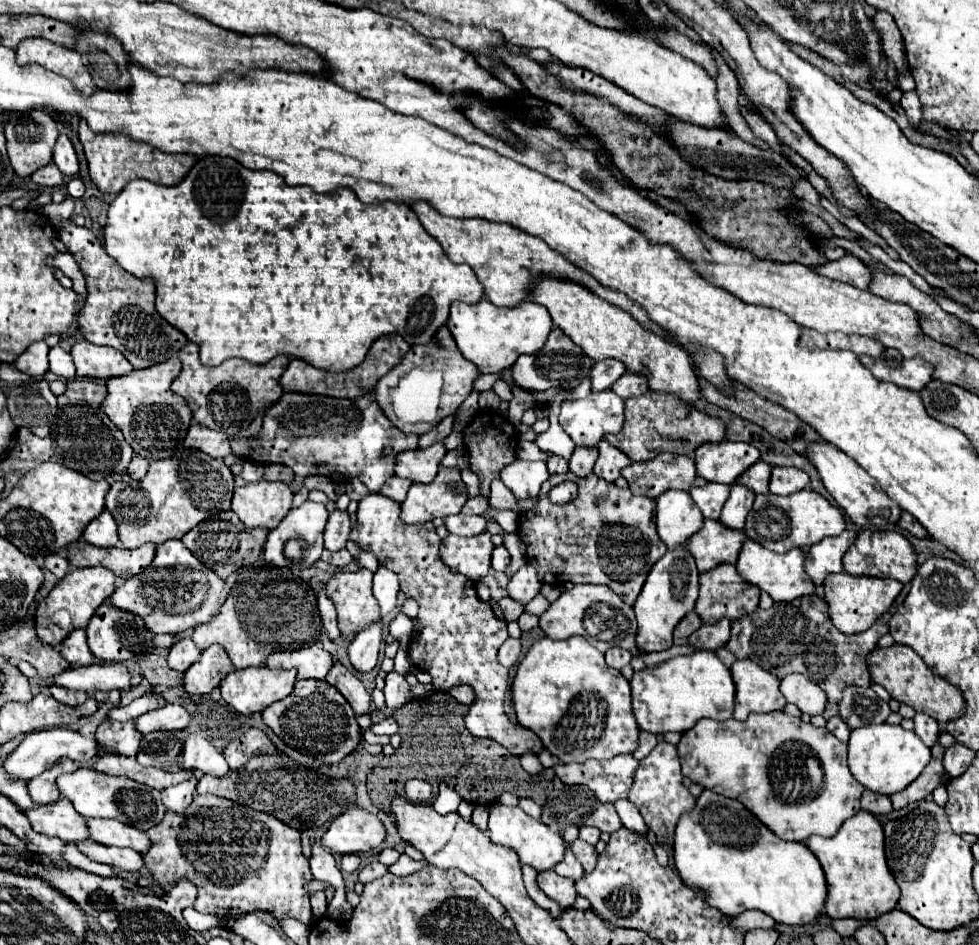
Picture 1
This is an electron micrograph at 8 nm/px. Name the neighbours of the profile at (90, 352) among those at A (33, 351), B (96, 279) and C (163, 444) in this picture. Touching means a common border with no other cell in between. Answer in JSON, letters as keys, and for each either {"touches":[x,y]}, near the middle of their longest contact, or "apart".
{"A":"apart","B":{"touches":[112,348]},"C":{"touches":[122,375]}}

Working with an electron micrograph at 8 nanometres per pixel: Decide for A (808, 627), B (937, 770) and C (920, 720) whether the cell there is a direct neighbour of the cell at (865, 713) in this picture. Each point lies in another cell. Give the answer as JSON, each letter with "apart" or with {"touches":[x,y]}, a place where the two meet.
{"A":{"touches":[848,685]},"B":"apart","C":"apart"}

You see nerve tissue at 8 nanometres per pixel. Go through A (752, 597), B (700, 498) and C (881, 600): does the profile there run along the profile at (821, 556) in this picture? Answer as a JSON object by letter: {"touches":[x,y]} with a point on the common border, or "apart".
{"A":"apart","B":"apart","C":{"touches":[829,574]}}

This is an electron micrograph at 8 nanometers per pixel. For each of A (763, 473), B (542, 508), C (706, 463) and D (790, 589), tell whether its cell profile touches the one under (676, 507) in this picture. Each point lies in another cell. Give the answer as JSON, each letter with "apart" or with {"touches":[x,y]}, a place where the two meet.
{"A":"apart","B":{"touches":[656,527]},"C":"apart","D":"apart"}

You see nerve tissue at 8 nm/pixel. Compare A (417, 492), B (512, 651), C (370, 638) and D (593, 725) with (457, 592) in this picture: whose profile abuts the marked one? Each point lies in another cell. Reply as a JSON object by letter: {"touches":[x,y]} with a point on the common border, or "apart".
{"A":{"touches":[407,522]},"B":{"touches":[497,654]},"C":"apart","D":{"touches":[533,731]}}

